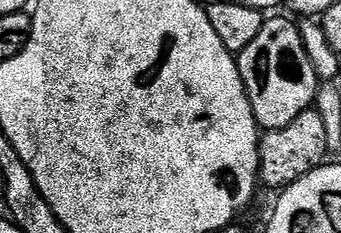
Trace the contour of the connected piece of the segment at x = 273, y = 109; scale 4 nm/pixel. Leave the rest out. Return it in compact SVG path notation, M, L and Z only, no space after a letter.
M284 16L265 19L258 38L254 38L254 42L250 42L250 46L239 53L238 60L244 73L244 85L248 87L248 95L252 98L256 123L261 129L290 126L298 114L315 105L322 79L307 53L299 23L291 24Z

